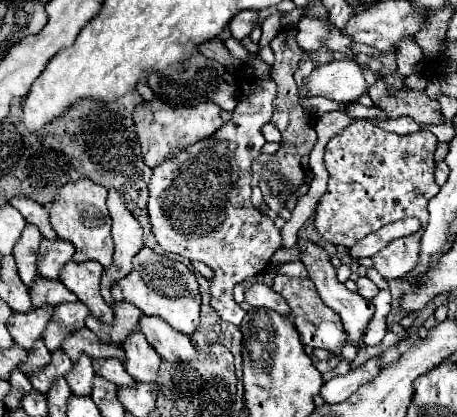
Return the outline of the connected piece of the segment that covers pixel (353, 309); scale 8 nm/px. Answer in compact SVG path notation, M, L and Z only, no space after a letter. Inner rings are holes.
M300 237L296 247L298 247L298 251L300 251L300 261L306 265L308 277L314 281L314 285L316 285L316 289L318 289L318 293L320 293L324 305L328 305L330 309L334 309L334 311L342 317L342 323L344 323L344 329L346 329L350 341L360 341L360 337L362 337L366 325L370 323L370 319L372 319L372 315L374 315L374 303L362 299L358 293L348 291L348 289L336 279L336 269L332 267L328 253L326 253L320 245L316 245L316 243L310 241L310 239L302 239L302 237Z

